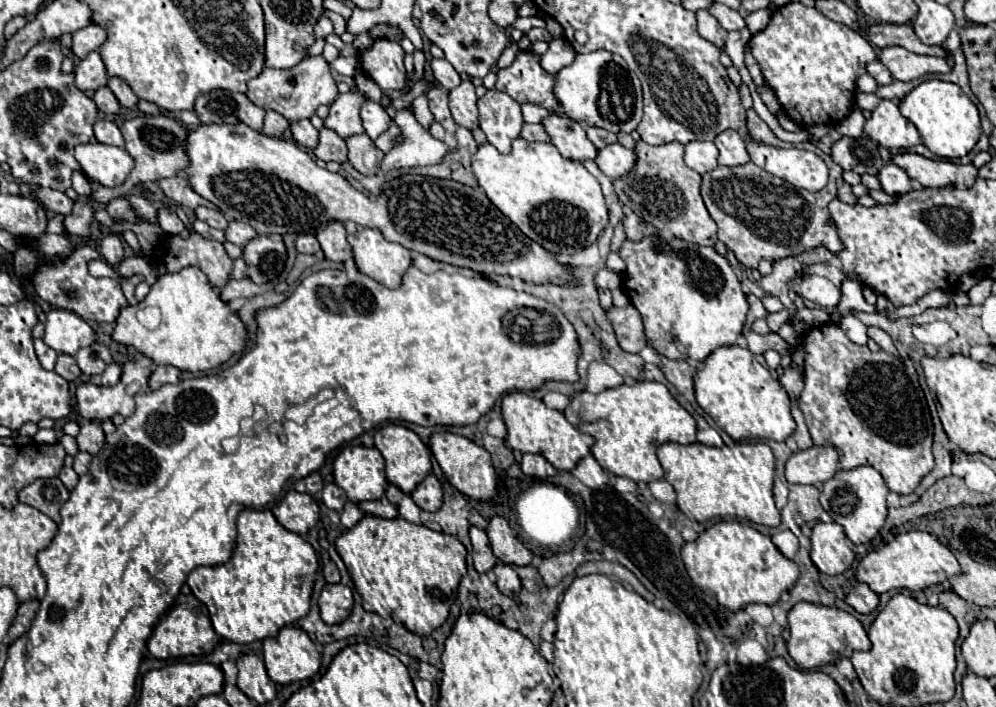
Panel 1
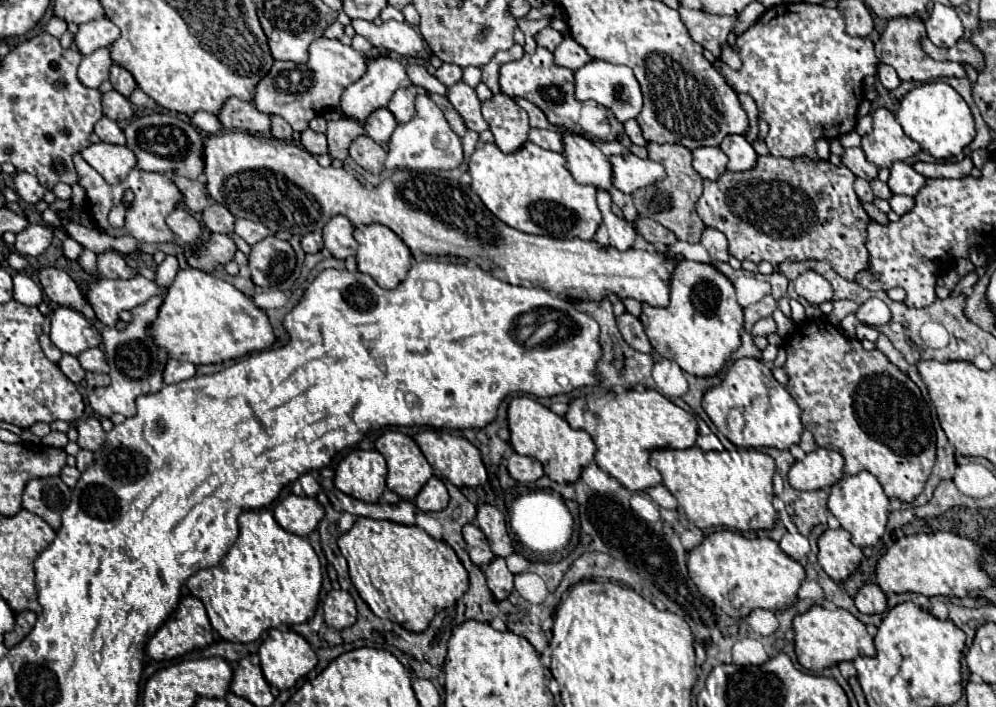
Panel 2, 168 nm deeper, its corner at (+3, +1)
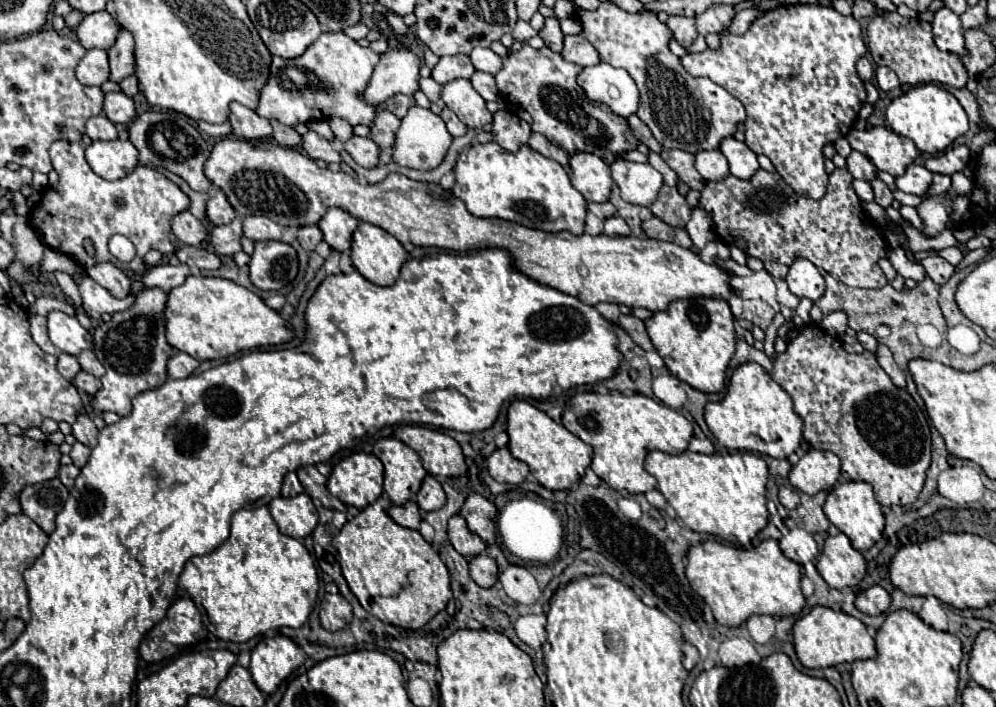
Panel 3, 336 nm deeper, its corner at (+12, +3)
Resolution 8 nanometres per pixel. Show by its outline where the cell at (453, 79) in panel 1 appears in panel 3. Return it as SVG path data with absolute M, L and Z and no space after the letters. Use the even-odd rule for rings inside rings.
M454 55L454 57L442 57L438 65L432 69L432 79L438 81L440 85L454 81L458 77L470 79L474 73L474 67L468 59L468 55Z

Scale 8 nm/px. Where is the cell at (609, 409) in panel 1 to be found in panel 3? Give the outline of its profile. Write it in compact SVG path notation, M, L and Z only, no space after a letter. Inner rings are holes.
M578 393L574 395L564 413L562 413L562 425L570 431L576 433L576 437L580 437L584 443L588 443L594 449L592 455L592 471L612 489L622 491L626 489L628 493L646 493L648 489L656 487L654 477L644 469L644 457L648 455L648 451L664 451L670 455L680 455L688 449L688 441L692 437L692 423L678 413L676 409L654 401L652 397L646 395L622 395L622 393L606 393L606 395L598 395L598 393Z

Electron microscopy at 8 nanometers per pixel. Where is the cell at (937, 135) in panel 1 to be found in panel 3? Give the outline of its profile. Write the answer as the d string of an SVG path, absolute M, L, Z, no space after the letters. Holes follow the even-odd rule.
M926 83L926 85L912 87L910 91L902 93L888 105L886 125L894 133L900 133L902 137L912 139L914 145L922 153L936 155L936 153L944 151L948 145L952 145L956 137L960 137L968 131L968 117L966 117L962 105L958 103L958 99L950 91L946 91L940 85Z

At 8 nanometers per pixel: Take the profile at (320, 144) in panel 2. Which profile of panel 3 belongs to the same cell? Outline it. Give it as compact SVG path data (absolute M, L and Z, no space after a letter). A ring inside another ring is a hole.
M308 131L306 135L302 135L302 149L306 151L306 155L310 155L312 159L322 159L326 163L340 163L340 155L338 151L330 145L328 139L320 137L314 131Z

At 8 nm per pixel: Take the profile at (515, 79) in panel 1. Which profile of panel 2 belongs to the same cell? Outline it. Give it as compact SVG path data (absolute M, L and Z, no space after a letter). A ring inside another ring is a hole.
M537 47L537 51L533 55L523 55L523 59L519 61L511 61L511 63L503 63L499 67L499 83L501 83L501 91L509 97L523 97L531 103L535 103L549 119L549 123L557 125L557 127L565 127L575 135L581 135L581 127L579 127L579 111L581 111L581 103L575 99L573 95L573 71L555 65L553 61L553 53L547 51L545 47Z

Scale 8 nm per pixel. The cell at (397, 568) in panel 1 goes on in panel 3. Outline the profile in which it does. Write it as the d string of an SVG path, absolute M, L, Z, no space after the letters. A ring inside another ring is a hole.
M370 503L352 517L332 539L340 553L342 575L360 605L376 619L402 627L420 629L452 599L450 573L436 549L414 531L396 525L380 503Z

